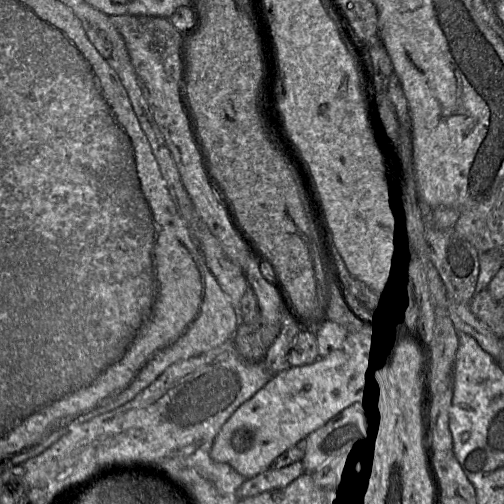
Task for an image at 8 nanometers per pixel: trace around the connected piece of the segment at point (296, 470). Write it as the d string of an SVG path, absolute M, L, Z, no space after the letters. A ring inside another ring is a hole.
M296 461L280 469L268 469L246 479L238 490L238 498L245 499L266 491L284 488L304 473L303 461Z

